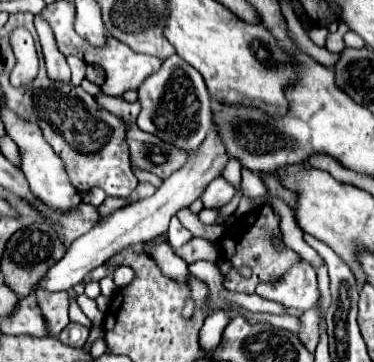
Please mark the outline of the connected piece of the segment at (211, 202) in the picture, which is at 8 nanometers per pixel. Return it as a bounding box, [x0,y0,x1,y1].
[202,177,236,209]

